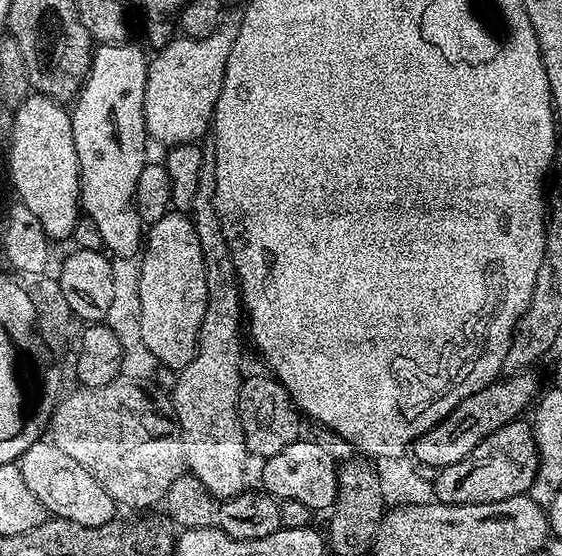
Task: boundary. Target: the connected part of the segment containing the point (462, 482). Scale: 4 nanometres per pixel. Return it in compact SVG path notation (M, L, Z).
M525 419L512 421L487 435L487 439L479 443L467 459L461 459L436 472L433 480L436 500L445 505L466 505L499 503L499 499L526 496L535 482L539 463L539 450L533 438L532 424Z

